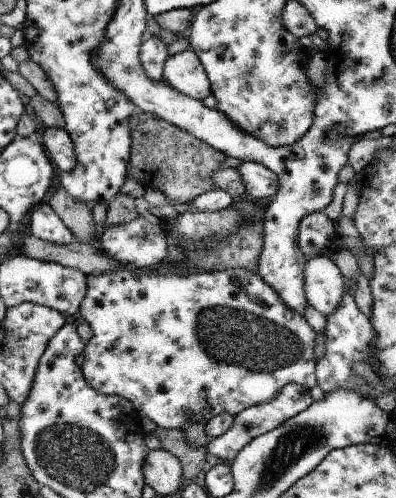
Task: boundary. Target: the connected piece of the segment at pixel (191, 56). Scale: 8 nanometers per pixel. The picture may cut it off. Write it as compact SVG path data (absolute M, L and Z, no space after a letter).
M191 49L167 57L163 65L163 80L179 93L197 101L211 94L211 82L205 68Z

